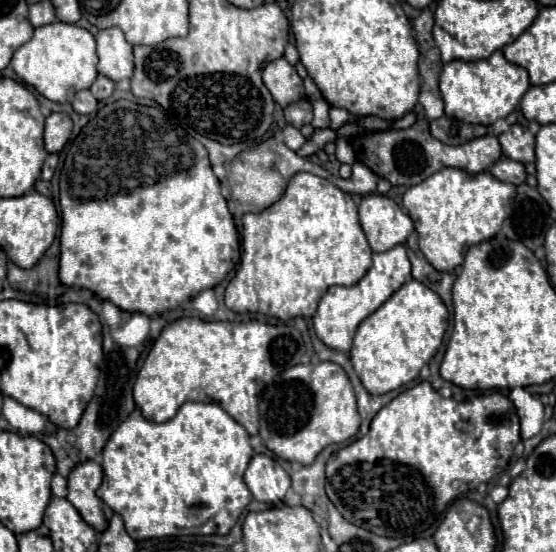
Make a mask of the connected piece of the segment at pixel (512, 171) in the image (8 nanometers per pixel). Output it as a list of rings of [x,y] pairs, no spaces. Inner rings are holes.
[[[502,157],[498,159],[490,169],[488,169],[498,181],[504,181],[504,183],[512,183],[512,185],[520,185],[526,181],[526,171],[524,171],[524,165],[518,163],[518,161],[512,161],[508,157]]]

